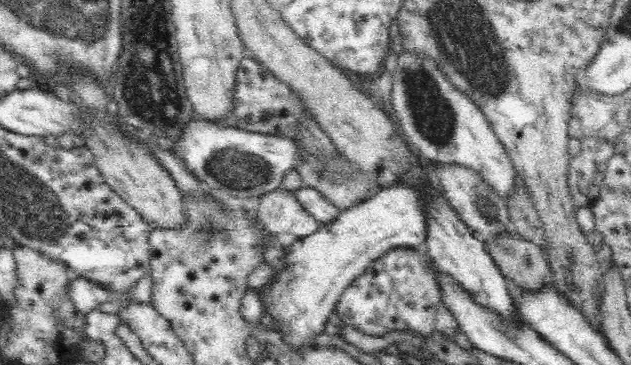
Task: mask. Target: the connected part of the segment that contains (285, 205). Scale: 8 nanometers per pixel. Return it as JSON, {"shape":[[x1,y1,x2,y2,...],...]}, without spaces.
{"shape":[[283,185,260,195,257,218,269,231,289,238,304,238,321,226,311,212,303,207,297,192]]}

